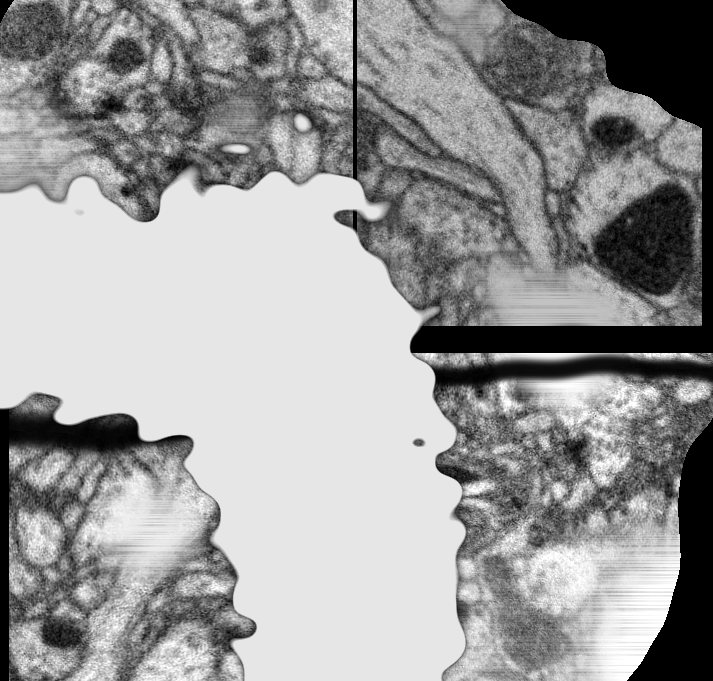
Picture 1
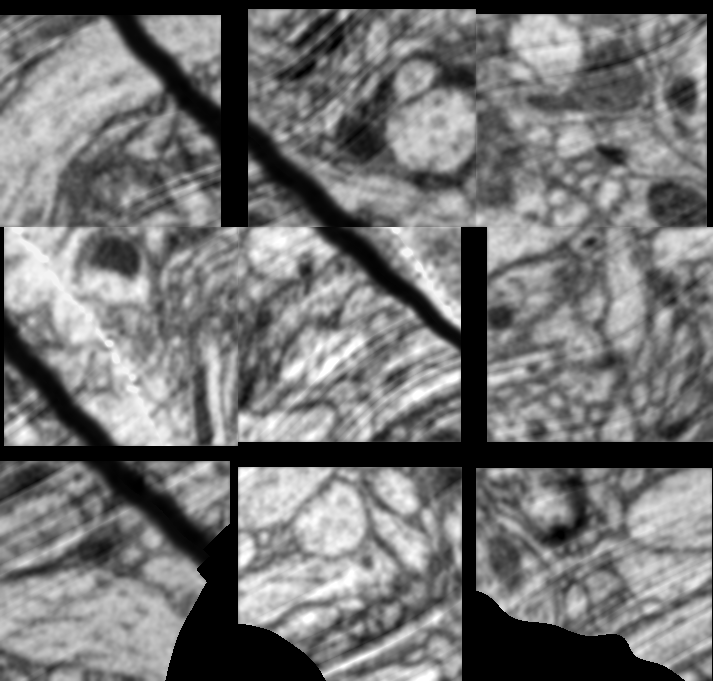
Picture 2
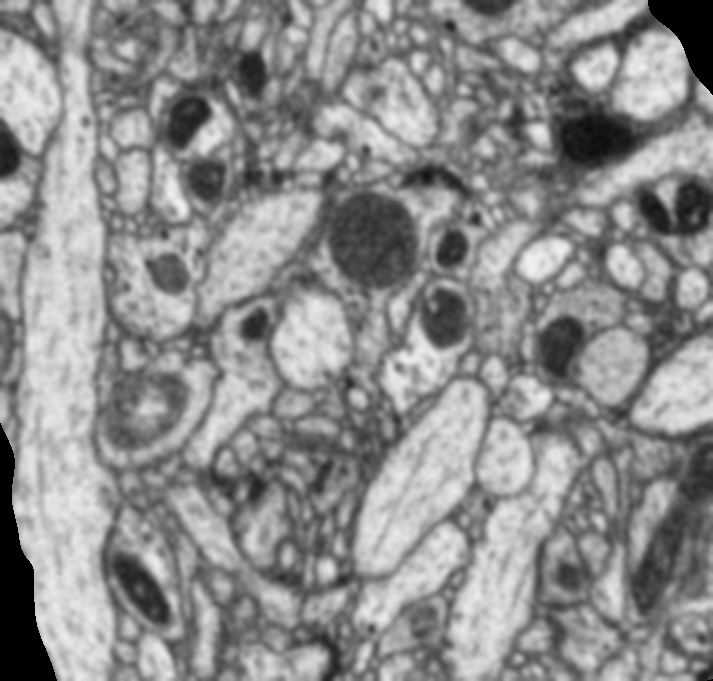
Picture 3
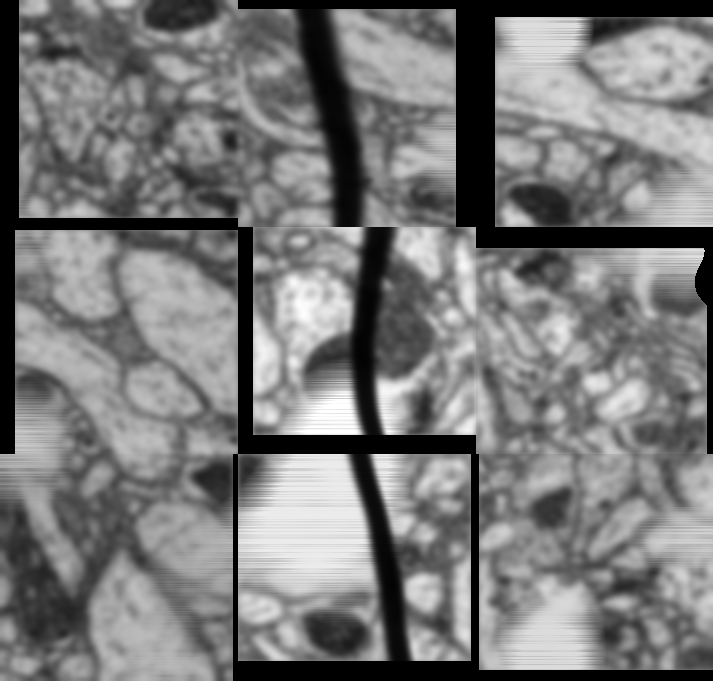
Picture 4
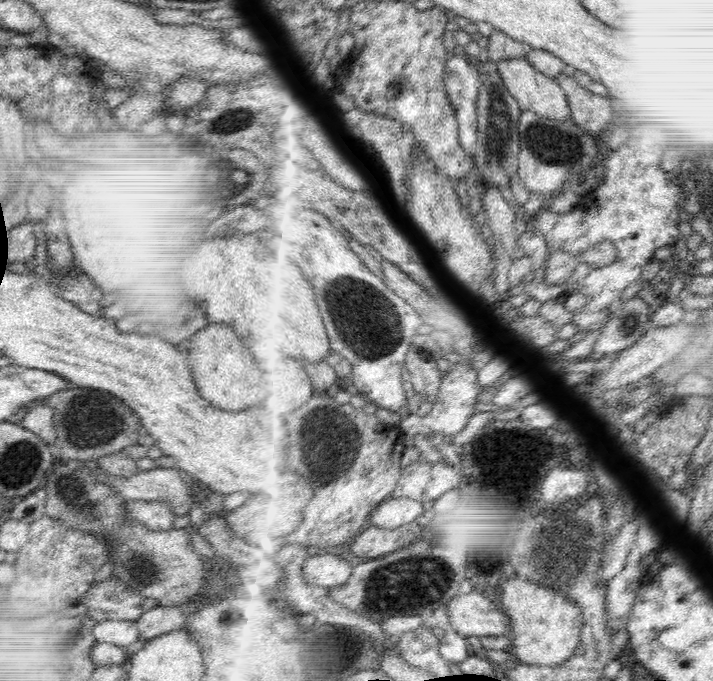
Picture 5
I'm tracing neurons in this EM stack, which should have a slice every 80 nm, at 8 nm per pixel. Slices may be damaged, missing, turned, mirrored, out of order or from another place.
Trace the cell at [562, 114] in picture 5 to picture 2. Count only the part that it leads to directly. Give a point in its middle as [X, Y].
[28, 286]

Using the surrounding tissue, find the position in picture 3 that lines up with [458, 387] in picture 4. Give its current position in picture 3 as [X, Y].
[394, 157]

